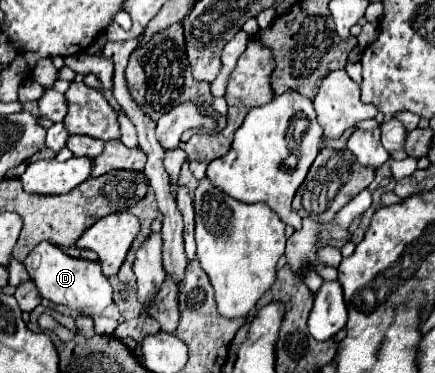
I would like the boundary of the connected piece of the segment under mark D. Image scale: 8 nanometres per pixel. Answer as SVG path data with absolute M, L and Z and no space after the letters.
M44 241L40 243L26 259L24 265L28 267L30 279L36 283L40 297L46 297L54 303L66 305L82 315L100 315L110 303L112 303L112 285L110 279L102 273L102 261L88 261L88 259L76 259L62 251L62 247Z

